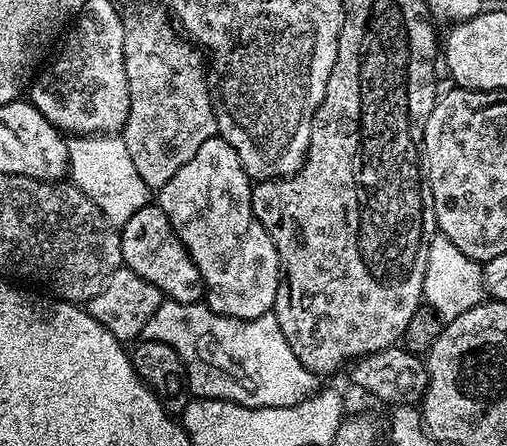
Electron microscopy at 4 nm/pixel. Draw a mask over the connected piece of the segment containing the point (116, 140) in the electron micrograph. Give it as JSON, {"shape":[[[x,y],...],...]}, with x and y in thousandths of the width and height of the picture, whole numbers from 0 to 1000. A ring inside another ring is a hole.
{"shape":[[[193,298],[187,305],[144,305],[132,318],[134,330],[134,386],[140,413],[164,433],[203,473],[213,498],[225,509],[243,509],[249,491],[264,482],[264,473],[280,473],[284,460],[294,457],[296,426],[292,415],[272,392],[264,374],[264,357],[256,357],[256,336],[249,332],[243,305],[227,298]]]}

